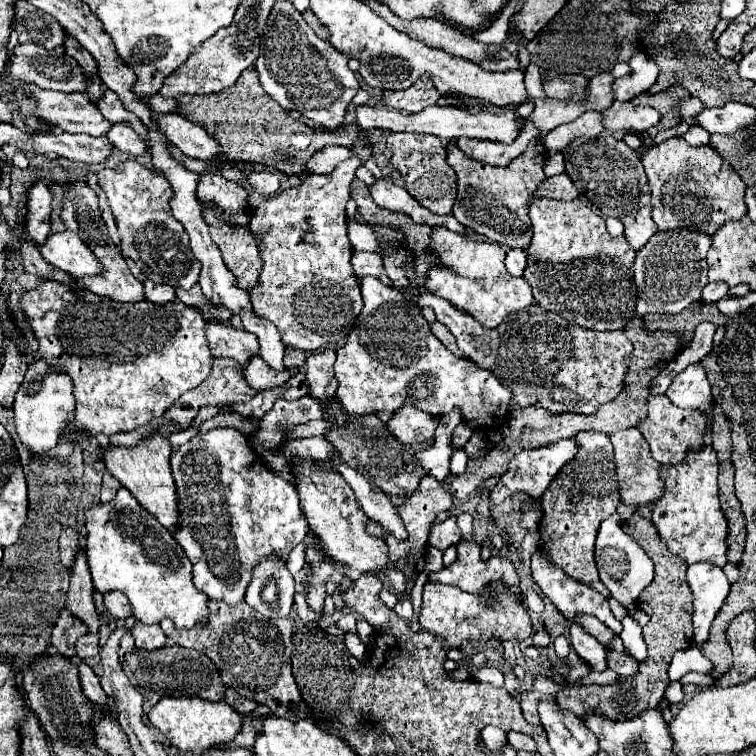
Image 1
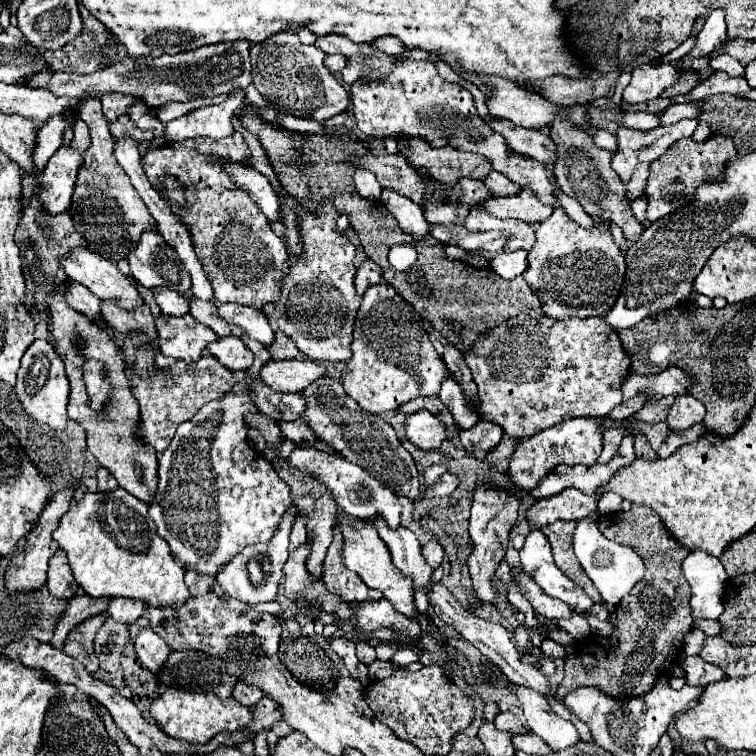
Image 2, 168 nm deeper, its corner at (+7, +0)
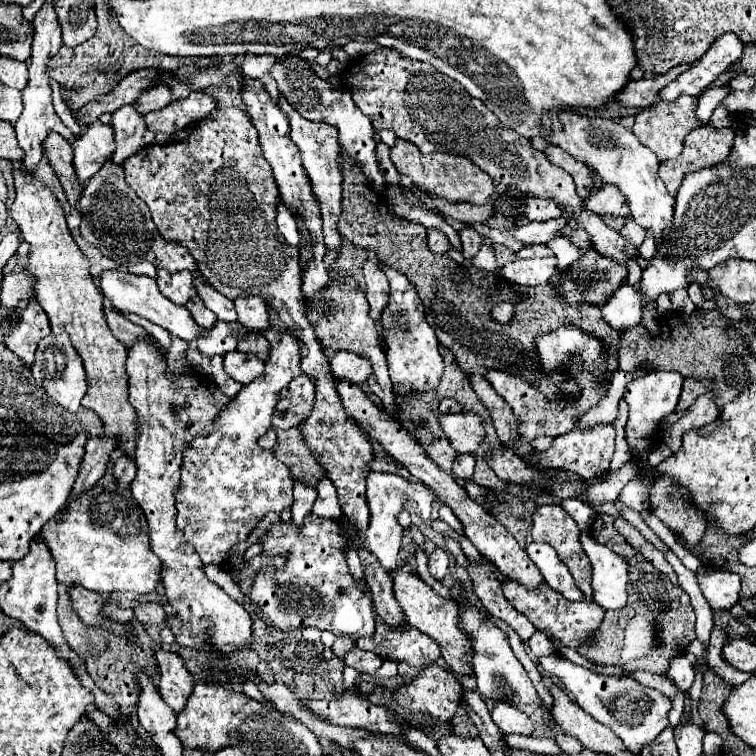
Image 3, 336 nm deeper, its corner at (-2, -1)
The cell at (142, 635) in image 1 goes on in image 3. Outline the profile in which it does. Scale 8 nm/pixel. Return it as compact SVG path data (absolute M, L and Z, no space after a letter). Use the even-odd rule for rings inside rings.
M160 649L156 651L156 661L160 669L160 683L158 683L160 695L176 713L180 713L182 707L186 705L186 699L192 693L194 677L184 667L184 659L178 653Z

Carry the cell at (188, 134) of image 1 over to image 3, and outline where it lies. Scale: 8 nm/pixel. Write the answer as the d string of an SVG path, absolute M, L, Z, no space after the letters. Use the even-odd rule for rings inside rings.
M278 203L276 223L278 223L280 233L284 235L284 239L286 239L290 245L298 245L298 243L300 243L300 235L298 235L298 229L296 229L296 221L294 221L292 213L286 209L284 203Z

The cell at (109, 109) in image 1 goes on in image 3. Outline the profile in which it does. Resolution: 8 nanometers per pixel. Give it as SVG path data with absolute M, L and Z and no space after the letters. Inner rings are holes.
M158 85L158 87L152 87L150 91L144 91L134 103L138 103L138 111L142 111L142 115L144 115L144 113L158 111L158 109L166 107L170 101L172 101L172 97L168 93L168 87Z

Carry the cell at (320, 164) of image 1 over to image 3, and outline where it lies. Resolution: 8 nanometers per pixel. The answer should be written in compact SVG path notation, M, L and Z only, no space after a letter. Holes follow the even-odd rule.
M428 195L428 197L440 213L450 215L462 223L486 223L486 221L494 219L494 207L490 207L490 203L486 203L486 205L446 203L446 199L434 199L434 195Z

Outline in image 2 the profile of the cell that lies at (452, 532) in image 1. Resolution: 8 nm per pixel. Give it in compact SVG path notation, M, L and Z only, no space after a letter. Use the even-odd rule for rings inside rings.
M437 538L429 540L427 544L423 544L421 554L425 556L425 560L427 560L427 564L429 564L431 568L439 568L439 566L441 566L441 560L443 560L443 548L441 548L441 544L437 542Z

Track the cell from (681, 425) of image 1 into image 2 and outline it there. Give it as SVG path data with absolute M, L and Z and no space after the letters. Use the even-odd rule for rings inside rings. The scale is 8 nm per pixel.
M683 394L683 396L677 396L673 408L669 410L667 426L673 432L687 430L693 424L703 422L703 416L705 416L705 406L701 402L697 402L697 398L693 398L689 394Z

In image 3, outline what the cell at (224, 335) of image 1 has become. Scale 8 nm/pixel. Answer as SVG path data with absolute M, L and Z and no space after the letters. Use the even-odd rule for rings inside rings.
M230 351L224 355L224 369L234 381L246 385L264 373L264 363L256 355Z

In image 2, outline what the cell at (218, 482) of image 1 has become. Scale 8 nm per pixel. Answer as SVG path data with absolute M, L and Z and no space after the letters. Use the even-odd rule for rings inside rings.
M247 334L241 340L255 354L253 366L247 370L247 378L237 382L225 398L205 404L205 408L177 428L177 434L167 450L157 456L159 484L155 498L149 504L149 516L155 520L161 538L165 538L171 546L175 560L189 562L189 566L201 570L203 574L215 574L217 566L229 562L229 558L237 556L245 546L269 540L291 502L289 486L277 476L271 462L263 454L255 452L247 440L245 416L259 412L259 408L251 402L251 384L259 380L259 372L271 360L271 354L261 342L249 338Z

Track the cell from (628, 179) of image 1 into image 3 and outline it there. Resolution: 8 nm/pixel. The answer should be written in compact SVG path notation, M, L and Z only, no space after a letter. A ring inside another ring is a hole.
M690 65L686 67L672 67L666 75L658 75L658 77L650 77L650 79L640 79L640 81L630 81L626 87L622 87L622 91L618 91L614 95L614 101L624 105L624 107L650 107L658 101L658 93L666 83L674 81L682 71L686 71Z

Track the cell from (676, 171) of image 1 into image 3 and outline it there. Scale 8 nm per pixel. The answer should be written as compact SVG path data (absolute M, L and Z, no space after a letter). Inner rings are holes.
M702 125L686 137L684 151L676 159L660 163L660 179L664 181L666 189L676 195L678 187L682 185L682 177L702 167L714 167L728 159L736 133L732 127L714 129L712 125Z

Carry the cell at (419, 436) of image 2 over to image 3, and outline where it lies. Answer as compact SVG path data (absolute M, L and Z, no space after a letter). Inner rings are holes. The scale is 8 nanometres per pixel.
M472 413L440 415L440 425L456 453L476 451L478 443L484 439L482 421L478 415L472 415Z

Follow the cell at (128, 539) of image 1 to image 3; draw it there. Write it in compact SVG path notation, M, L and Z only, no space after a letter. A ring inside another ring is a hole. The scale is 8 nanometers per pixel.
M110 483L108 487L94 485L90 491L86 491L86 495L82 495L80 501L70 503L66 513L56 515L40 531L40 535L56 561L58 583L82 585L100 595L112 593L112 591L134 591L134 593L146 595L146 593L152 593L162 583L164 567L162 567L162 561L150 549L146 515L142 507L138 507L138 503L134 501L130 489L124 489L116 483Z

